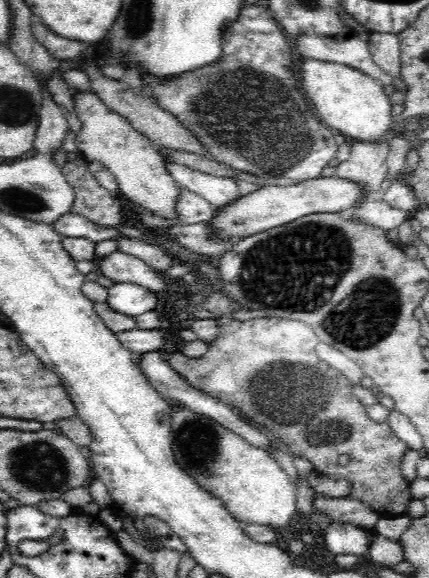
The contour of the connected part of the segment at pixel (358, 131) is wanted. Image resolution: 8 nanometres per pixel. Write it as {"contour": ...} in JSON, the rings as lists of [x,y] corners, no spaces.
{"contour":[[[304,57],[298,64],[298,76],[308,102],[314,104],[314,112],[324,126],[336,128],[356,142],[374,142],[392,124],[388,95],[384,93],[382,84],[364,74],[364,71],[344,63]]]}

